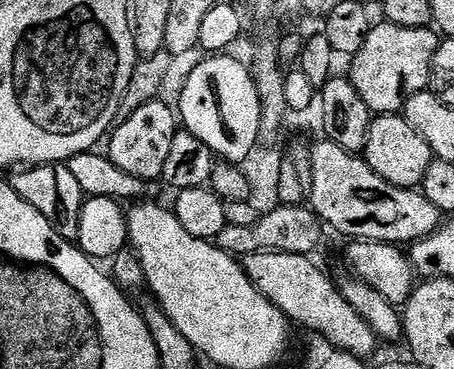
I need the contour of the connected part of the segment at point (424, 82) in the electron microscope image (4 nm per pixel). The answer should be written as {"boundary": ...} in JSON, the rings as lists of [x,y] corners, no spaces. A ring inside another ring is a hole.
{"boundary":[[[381,21],[378,27],[377,24],[370,26],[363,49],[352,56],[353,68],[347,71],[347,77],[355,89],[359,89],[359,97],[367,101],[374,116],[404,112],[407,101],[428,88],[431,61],[438,42],[438,32],[428,27],[407,29],[388,21]]]}

